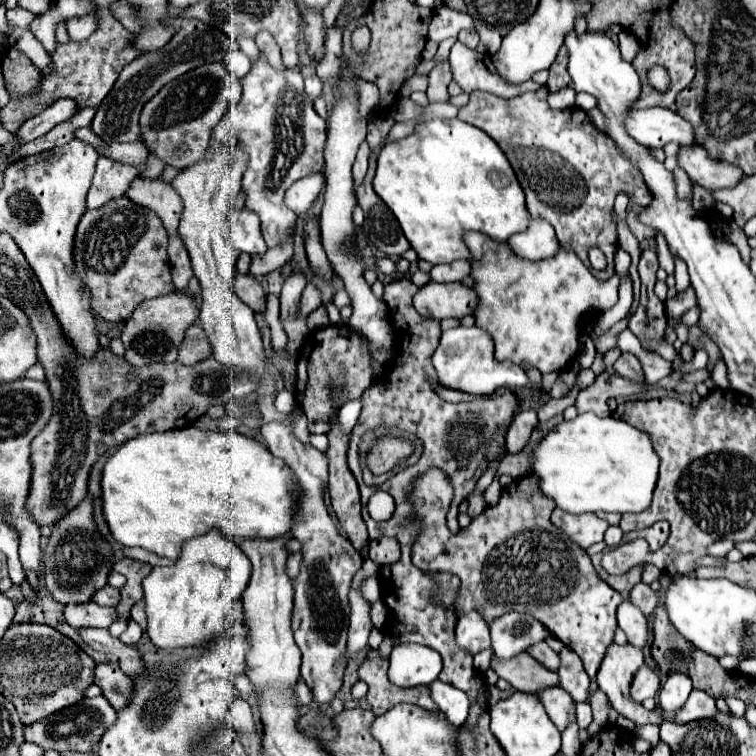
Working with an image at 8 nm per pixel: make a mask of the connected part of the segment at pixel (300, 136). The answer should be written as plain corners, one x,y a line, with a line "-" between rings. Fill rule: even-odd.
261,53
259,59
251,63
251,71
241,83
241,101
233,105
213,129
213,141
233,147
235,137
241,139
249,153
249,167
241,185
247,193
245,207
261,217
267,247
277,247
287,243
297,221
297,213
285,205
285,191
305,175
323,169
325,119
315,113
313,101
303,89
303,75
297,67
277,71

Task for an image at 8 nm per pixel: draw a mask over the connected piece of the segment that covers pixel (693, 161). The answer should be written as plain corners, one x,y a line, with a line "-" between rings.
691,145
691,149
681,147
677,155
677,165
689,175
691,181
705,189
733,187
743,177
741,169
735,169
725,161
709,159
707,151
703,151
699,145

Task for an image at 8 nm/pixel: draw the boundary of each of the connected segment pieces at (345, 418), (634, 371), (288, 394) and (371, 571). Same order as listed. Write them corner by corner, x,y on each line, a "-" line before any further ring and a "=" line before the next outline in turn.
359,397
359,399
353,399
353,401
347,401
347,403
339,409
339,423
341,423
341,427
343,427
345,433
351,433
351,427
357,423
361,409
363,409
361,397
=
621,353
621,357
615,361
613,369
627,377
627,379
633,379
633,381
643,381
645,379
645,373
643,373
643,367
639,363
639,359
633,355
633,353
=
281,389
279,395
277,395
277,399
275,399
275,407
277,407
281,413
291,413
291,411
297,407
293,389
=
365,559
361,569
355,573
352,582
351,588
358,589
361,581
365,578
377,575
379,571
378,565
376,565
371,559

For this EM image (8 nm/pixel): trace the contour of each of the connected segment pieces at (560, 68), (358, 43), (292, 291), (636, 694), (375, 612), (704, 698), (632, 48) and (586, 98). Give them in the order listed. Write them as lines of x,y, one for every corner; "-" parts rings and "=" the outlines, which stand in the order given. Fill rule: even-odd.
561,47
555,63
553,63
551,69
549,69
547,89
549,89
551,93
557,93
557,91
561,91
563,87
567,87
569,83
571,83
571,77
569,77
569,73
567,73
567,51
565,51
565,47
=
365,25
353,33
353,47
355,47
358,55
363,56
367,53
370,40
371,35
368,27
=
293,271
293,275
285,281
281,289
281,319
289,319
299,305
301,291
305,289
305,277
299,271
=
643,665
633,681
631,681
631,697
635,701
645,701
647,697
655,697
655,693
659,691
661,687
661,679
659,679
659,673
655,669
649,669
647,665
=
383,601
373,603
373,607
371,607
371,617
373,617
373,625
375,625
377,629
383,627
385,621
387,621
387,605
385,605
=
693,689
683,709
679,709
675,721
677,723
689,723
699,719
713,719
717,715
715,699
709,693
703,693
701,689
=
621,31
621,33
619,33
619,47
621,47
621,55
623,55
623,59
625,59
625,61
631,61
631,59
635,57
639,45
637,45
637,39
631,37
631,33
=
577,93
577,107
583,109
583,111
591,111
591,109
595,109
599,105
597,105
593,95
589,95
589,93

